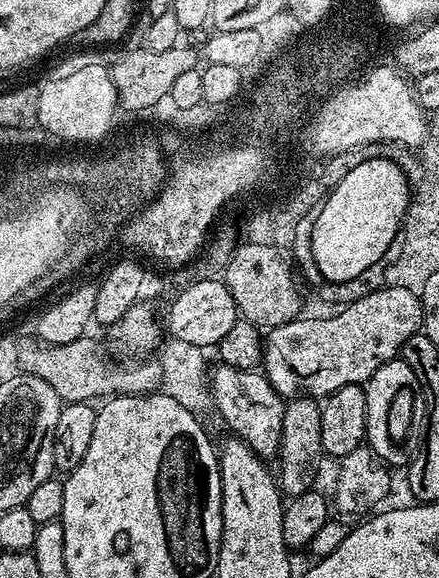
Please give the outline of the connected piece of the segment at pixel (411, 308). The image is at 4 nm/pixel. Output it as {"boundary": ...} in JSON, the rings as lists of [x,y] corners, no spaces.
{"boundary":[[[384,285],[338,312],[328,318],[300,316],[266,331],[261,372],[283,399],[303,395],[322,400],[337,388],[367,383],[377,368],[396,361],[405,340],[423,328],[419,295],[404,288]]]}

